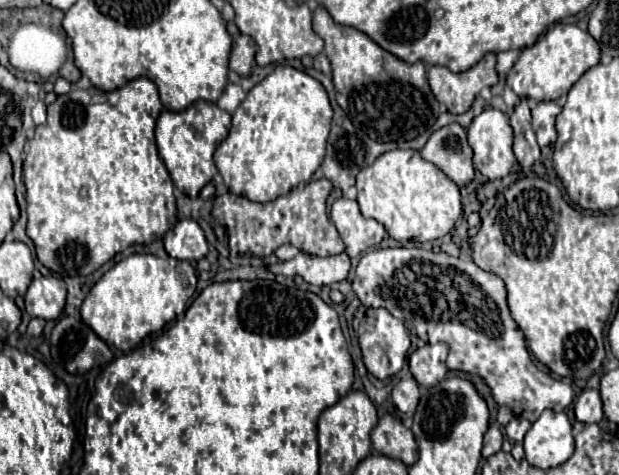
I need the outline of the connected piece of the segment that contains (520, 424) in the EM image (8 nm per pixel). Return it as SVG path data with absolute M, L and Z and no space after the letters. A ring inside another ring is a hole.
M514 417L514 419L510 419L510 423L506 425L506 435L508 435L508 439L512 441L512 443L522 443L522 439L524 439L524 435L526 435L526 431L530 429L530 421L526 421L526 419L518 419L518 417Z

